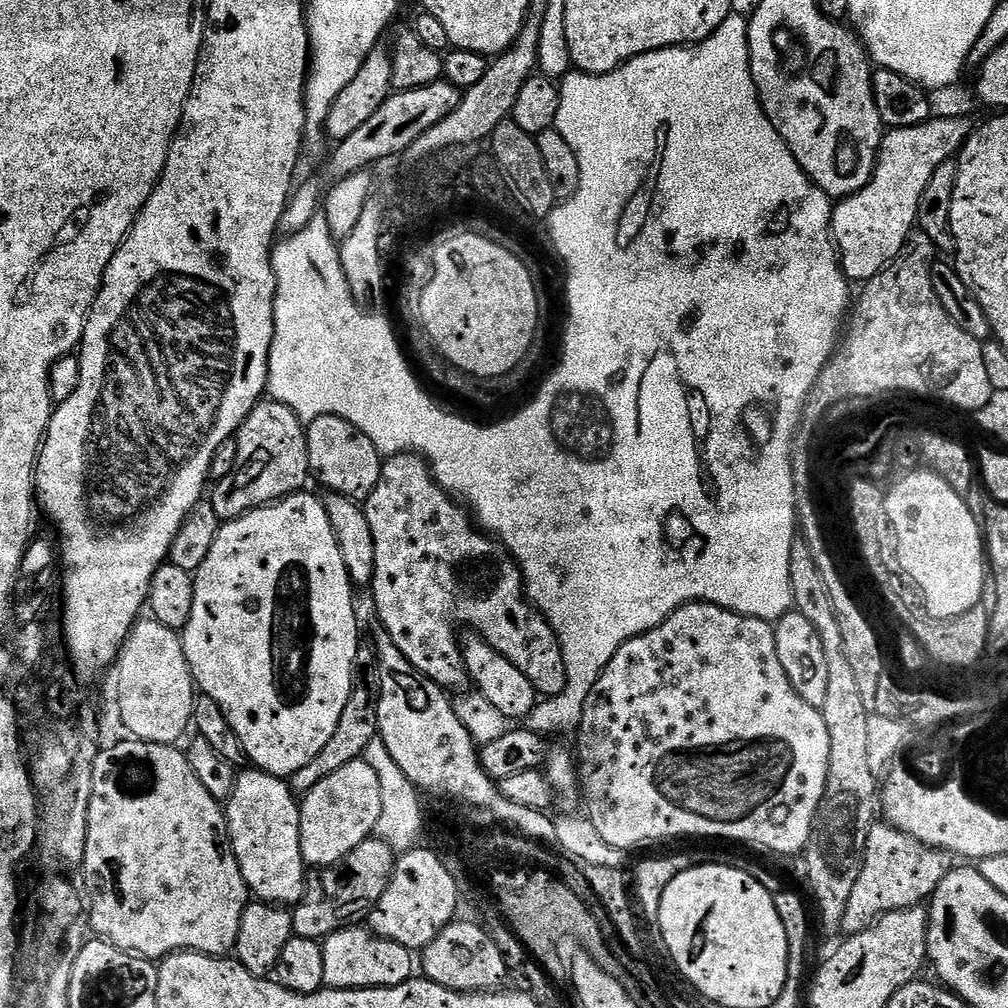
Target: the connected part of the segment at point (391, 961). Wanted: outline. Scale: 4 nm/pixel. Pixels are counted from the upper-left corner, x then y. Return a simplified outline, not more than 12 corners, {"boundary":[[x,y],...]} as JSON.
{"boundary":[[367,926],[325,936],[329,988],[413,979],[410,949]]}

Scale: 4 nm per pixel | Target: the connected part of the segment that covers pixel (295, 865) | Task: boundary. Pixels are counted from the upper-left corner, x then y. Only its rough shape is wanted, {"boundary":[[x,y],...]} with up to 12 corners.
{"boundary":[[241,771],[228,839],[257,901],[304,893],[300,806],[269,772]]}

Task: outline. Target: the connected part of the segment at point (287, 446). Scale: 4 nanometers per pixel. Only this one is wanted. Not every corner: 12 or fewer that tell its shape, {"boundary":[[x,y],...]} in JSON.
{"boundary":[[261,399],[210,499],[221,522],[301,491],[308,433]]}

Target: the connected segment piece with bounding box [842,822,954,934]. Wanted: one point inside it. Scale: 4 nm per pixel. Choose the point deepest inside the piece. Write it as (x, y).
(898, 872)

